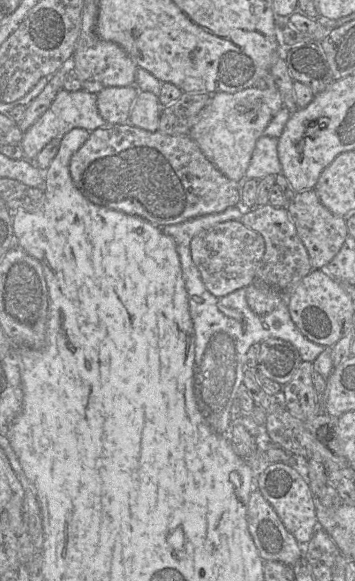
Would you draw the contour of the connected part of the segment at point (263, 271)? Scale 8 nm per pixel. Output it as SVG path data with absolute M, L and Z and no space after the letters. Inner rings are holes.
M266 204L246 210L240 220L258 232L265 241L265 252L256 272L256 281L288 294L295 285L313 269L308 252L300 240L295 225L284 207Z

